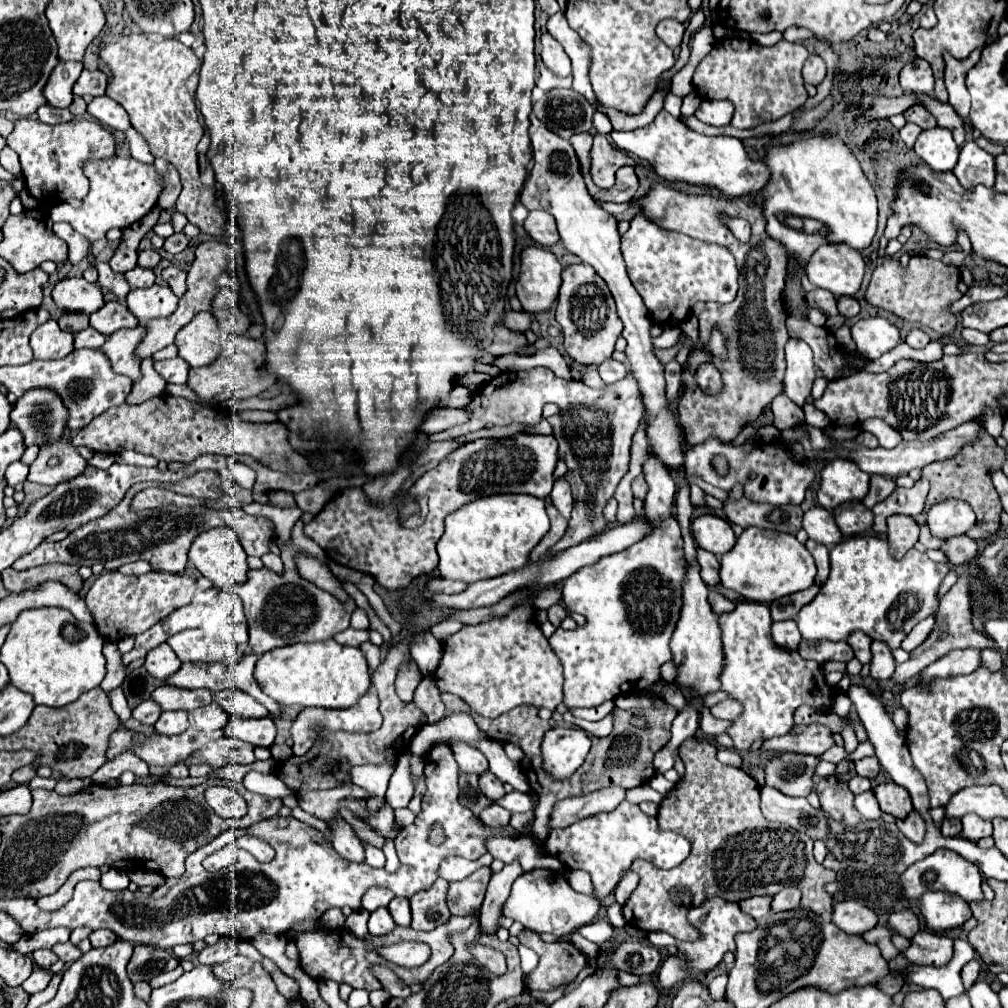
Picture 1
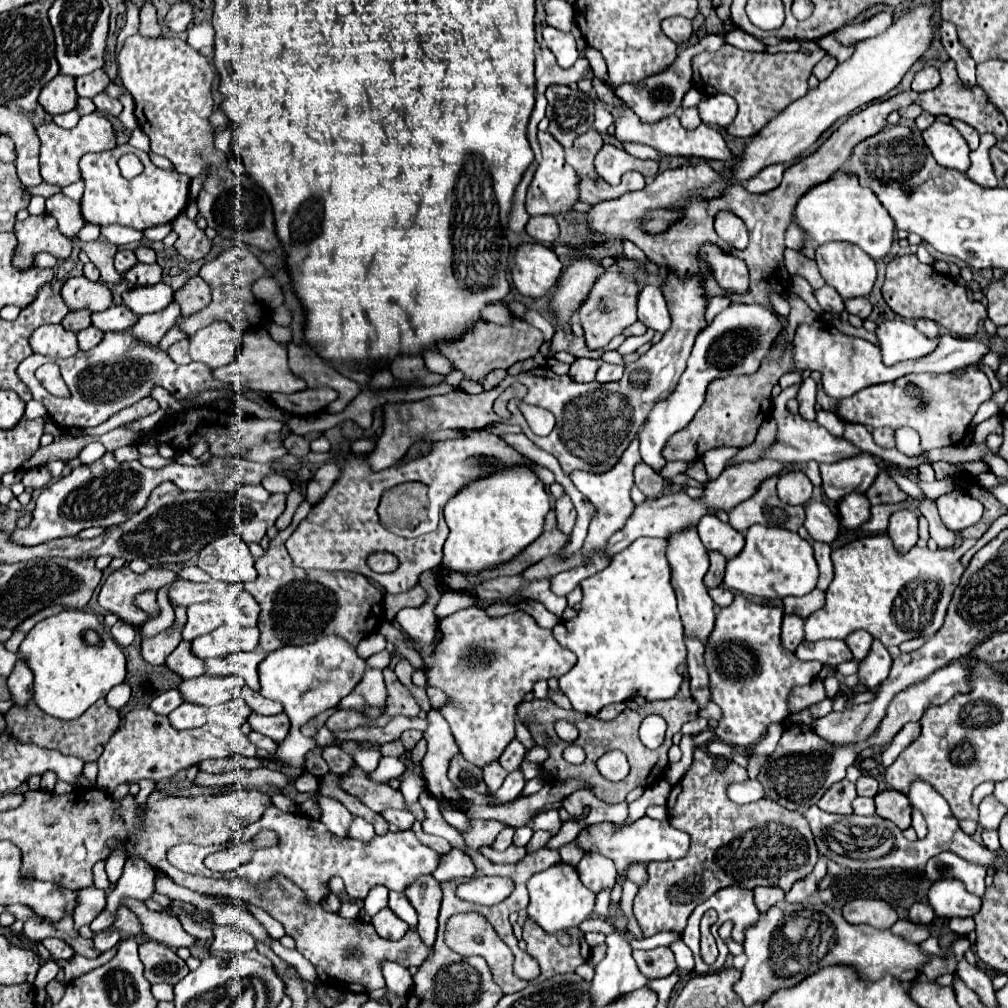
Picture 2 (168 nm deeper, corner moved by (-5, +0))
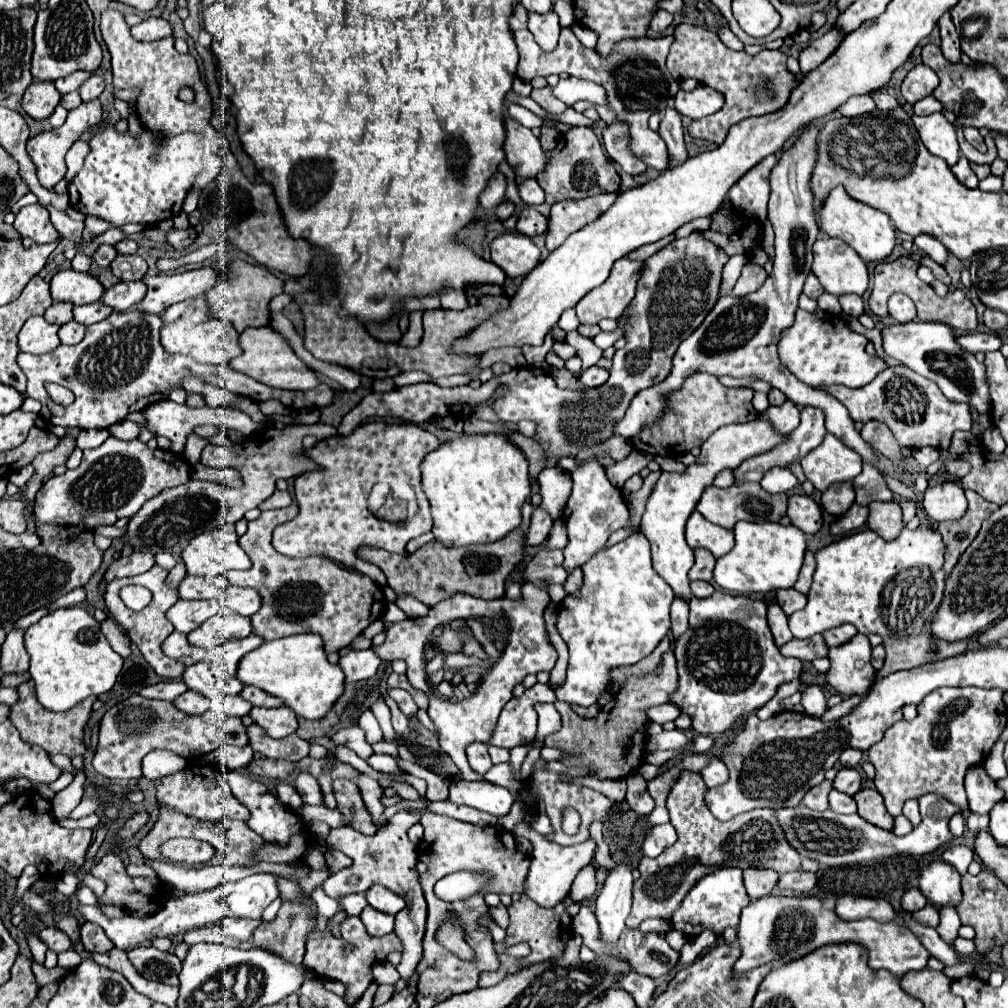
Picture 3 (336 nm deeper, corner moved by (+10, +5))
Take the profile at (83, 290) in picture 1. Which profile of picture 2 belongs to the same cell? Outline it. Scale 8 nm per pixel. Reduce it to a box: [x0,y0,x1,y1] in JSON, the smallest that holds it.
[61,276,113,312]

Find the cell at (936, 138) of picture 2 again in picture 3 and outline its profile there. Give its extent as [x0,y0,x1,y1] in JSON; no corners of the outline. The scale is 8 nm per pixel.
[912,113,960,167]

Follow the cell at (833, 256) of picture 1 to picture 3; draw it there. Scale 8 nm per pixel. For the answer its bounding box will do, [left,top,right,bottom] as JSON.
[812,239,868,295]

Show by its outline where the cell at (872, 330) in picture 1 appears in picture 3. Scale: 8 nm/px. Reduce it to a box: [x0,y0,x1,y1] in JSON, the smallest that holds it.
[882,321,990,413]

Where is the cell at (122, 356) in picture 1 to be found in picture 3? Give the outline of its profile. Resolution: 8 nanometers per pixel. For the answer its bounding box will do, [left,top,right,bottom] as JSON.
[138,267,220,313]

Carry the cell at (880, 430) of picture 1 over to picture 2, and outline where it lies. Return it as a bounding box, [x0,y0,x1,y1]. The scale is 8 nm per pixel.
[895,428,925,458]

